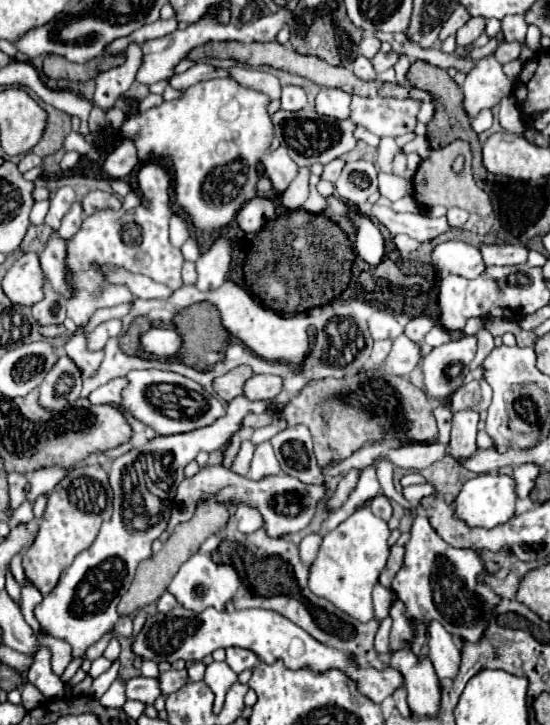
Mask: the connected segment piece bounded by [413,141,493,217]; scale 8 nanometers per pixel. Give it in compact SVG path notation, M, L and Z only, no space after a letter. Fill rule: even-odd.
M453 141L447 147L439 149L439 151L433 151L429 155L429 159L425 159L419 165L419 169L413 177L413 187L415 187L415 199L421 205L427 205L427 207L429 205L461 207L461 209L465 209L469 213L477 213L481 217L487 217L493 211L487 193L475 185L475 179L471 175L471 147L469 147L467 141ZM457 157L465 159L465 165L463 165L461 173L455 173L453 167L451 167L451 163L455 163Z

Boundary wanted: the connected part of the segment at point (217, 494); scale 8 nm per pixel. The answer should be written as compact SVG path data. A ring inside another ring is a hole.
M221 465L203 467L197 475L185 479L177 487L177 495L173 499L171 521L167 525L167 531L171 533L177 523L183 523L183 521L191 519L193 509L195 509L195 503L199 499L213 497L213 499L217 499L221 503L231 503L233 499L247 501L247 503L255 505L261 511L261 515L265 517L265 531L271 537L291 535L291 533L297 533L297 531L305 529L311 523L311 519L313 519L319 503L325 501L327 491L329 491L329 487L325 483L309 485L309 483L303 483L297 477L291 477L291 475L285 475L285 473L273 475L273 477L265 477L263 481L251 481L251 479L245 479L245 477L229 471L229 469L223 469Z

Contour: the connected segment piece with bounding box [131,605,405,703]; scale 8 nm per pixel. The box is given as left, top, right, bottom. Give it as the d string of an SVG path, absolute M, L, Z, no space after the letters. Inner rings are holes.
M177 605L169 613L155 613L145 621L145 627L135 637L131 651L135 657L143 661L177 661L183 659L187 663L203 661L207 655L211 655L219 647L243 647L251 649L259 655L259 659L273 663L277 659L283 659L283 663L289 669L301 669L309 667L315 671L327 671L331 667L343 669L351 679L357 681L359 691L367 695L371 701L381 703L383 699L391 697L399 687L405 685L405 677L387 667L385 671L377 671L371 667L359 667L355 665L357 659L351 653L341 653L337 649L331 649L317 639L313 639L309 633L305 633L301 627L285 619L283 615L267 609L243 609L243 611L217 611L217 609L205 609L203 613L191 613Z

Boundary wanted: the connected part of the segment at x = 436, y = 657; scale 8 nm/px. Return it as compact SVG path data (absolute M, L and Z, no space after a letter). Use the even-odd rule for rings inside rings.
M431 621L429 625L429 659L439 679L457 677L461 665L461 649L437 621Z

